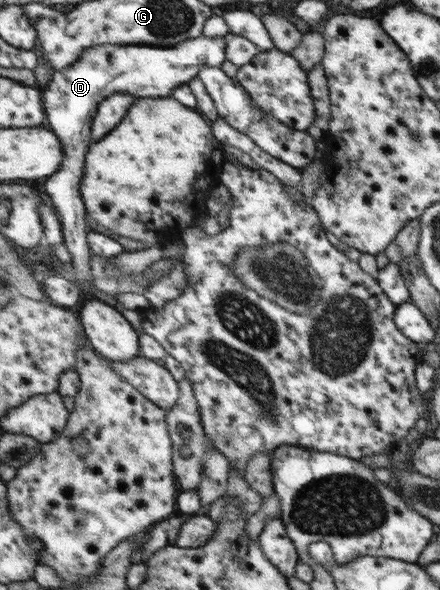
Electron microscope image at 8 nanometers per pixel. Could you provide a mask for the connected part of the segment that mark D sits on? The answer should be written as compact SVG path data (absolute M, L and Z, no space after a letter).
M204 35L186 40L174 48L105 45L89 49L70 68L56 71L49 89L44 92L44 105L51 128L64 142L65 160L62 169L44 180L44 183L50 202L61 216L66 245L76 270L74 280L78 283L88 288L94 286L98 279L92 272L94 252L89 241L89 212L82 196L82 180L86 175L87 157L94 142L92 126L103 102L120 92L132 92L140 98L172 97L176 89L200 77L204 66L221 67L227 60L227 45L227 38L209 38Z

